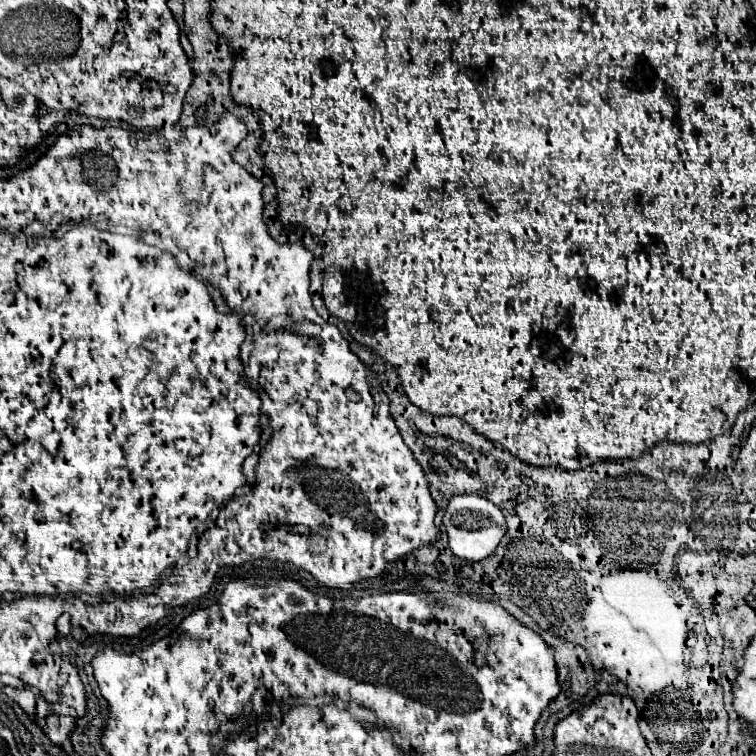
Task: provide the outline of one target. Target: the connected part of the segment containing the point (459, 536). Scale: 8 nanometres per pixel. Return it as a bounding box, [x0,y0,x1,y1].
[444,495,508,561]

